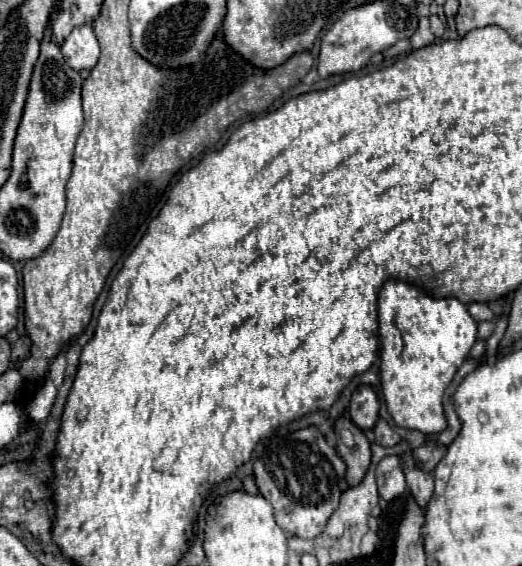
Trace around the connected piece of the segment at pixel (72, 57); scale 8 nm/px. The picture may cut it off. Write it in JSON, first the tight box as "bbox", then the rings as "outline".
{"bbox":[61,26,99,70],"outline":[[[79,26],[75,28],[69,38],[65,38],[61,46],[61,54],[65,62],[73,70],[91,70],[99,60],[99,44],[93,32],[93,26]]]}

